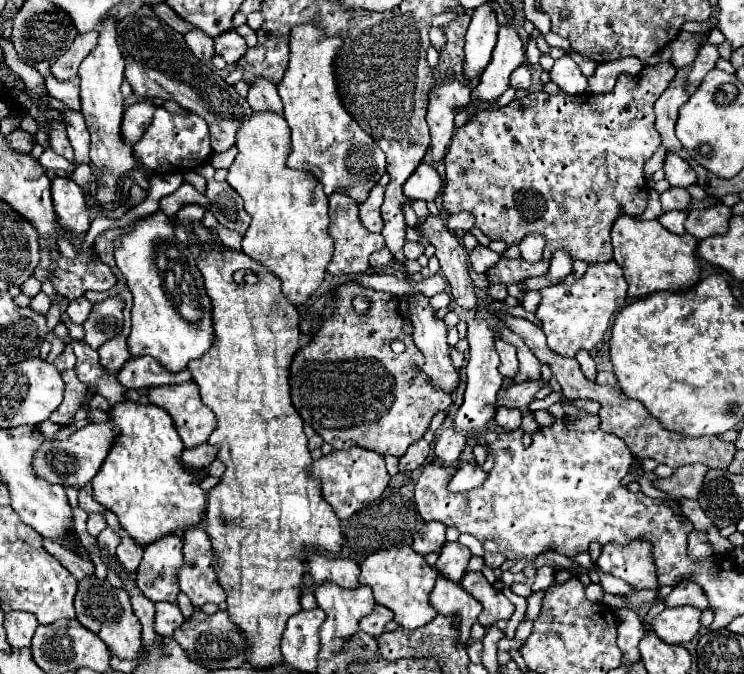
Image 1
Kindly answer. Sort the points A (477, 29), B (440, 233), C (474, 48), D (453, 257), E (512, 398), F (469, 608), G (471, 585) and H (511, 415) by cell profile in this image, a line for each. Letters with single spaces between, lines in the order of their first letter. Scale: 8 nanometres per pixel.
A C
B D
E
F
G
H

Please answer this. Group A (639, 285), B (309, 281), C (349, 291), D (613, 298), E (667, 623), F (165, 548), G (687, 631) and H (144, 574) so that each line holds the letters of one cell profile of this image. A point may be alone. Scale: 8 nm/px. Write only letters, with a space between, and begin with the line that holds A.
A
B
C
D
E G
F H

